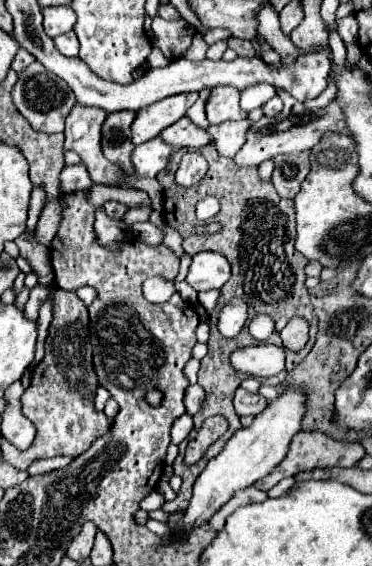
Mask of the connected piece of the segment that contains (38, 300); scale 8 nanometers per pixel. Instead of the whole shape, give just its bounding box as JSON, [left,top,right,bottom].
[24,285,53,320]

